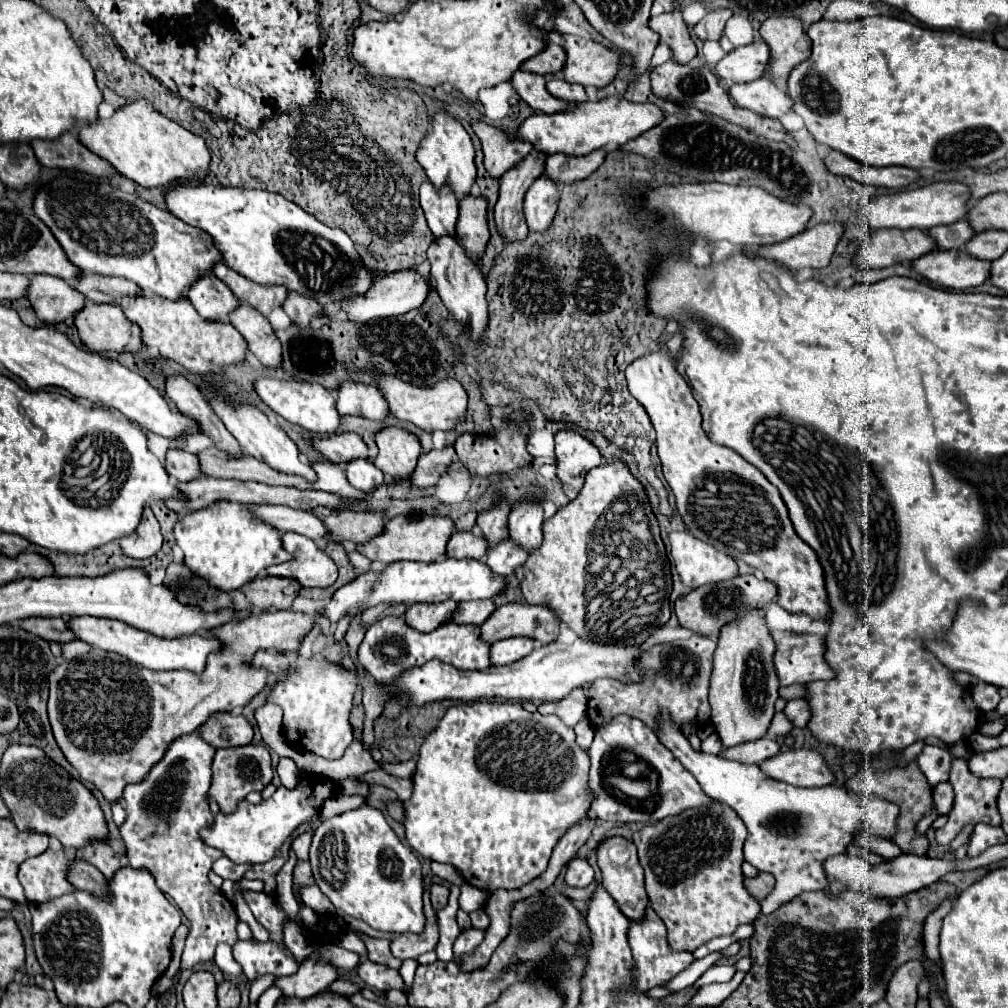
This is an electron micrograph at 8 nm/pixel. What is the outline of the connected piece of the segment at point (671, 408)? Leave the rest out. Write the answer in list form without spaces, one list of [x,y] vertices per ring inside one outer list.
[[[665,348],[651,352],[651,356],[643,356],[627,366],[627,382],[629,392],[637,398],[637,402],[645,408],[653,428],[657,430],[657,450],[663,464],[663,474],[671,484],[671,490],[677,498],[677,512],[681,514],[687,530],[705,540],[707,544],[719,548],[721,552],[729,554],[731,558],[739,558],[749,566],[763,572],[767,580],[777,586],[777,604],[791,612],[791,614],[807,614],[811,620],[827,620],[829,618],[829,602],[825,596],[825,574],[821,572],[821,562],[809,544],[805,544],[787,516],[785,502],[781,500],[779,490],[757,470],[749,464],[743,456],[727,446],[713,444],[701,428],[701,412],[699,404],[691,394],[689,384],[679,376],[675,370],[675,358],[665,354]]]

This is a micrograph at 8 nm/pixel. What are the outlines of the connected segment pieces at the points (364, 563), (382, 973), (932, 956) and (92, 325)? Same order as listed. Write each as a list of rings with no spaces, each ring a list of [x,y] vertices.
[[[347,552],[347,558],[355,570],[355,576],[361,576],[361,574],[371,570],[371,562],[365,556],[361,556],[359,552]]]
[[[365,962],[359,966],[359,978],[369,986],[369,988],[375,988],[375,990],[381,990],[381,992],[387,992],[389,988],[399,988],[403,990],[403,980],[399,976],[397,970],[391,970],[387,966],[381,966],[381,964],[375,964],[375,962]]]
[[[951,902],[941,904],[925,922],[925,952],[929,956],[929,960],[937,962],[939,958],[939,932],[941,932],[941,922],[945,918],[945,914],[951,910]]]
[[[85,304],[75,316],[79,338],[91,352],[137,352],[143,342],[137,324],[129,322],[117,304]]]

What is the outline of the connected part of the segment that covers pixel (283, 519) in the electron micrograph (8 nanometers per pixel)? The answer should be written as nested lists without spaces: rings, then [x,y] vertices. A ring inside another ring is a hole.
[[[251,504],[249,508],[253,508],[253,514],[259,516],[261,520],[269,522],[275,528],[281,528],[281,535],[291,530],[315,540],[323,548],[329,542],[329,532],[325,530],[325,524],[313,512],[285,508],[285,506],[253,506]]]

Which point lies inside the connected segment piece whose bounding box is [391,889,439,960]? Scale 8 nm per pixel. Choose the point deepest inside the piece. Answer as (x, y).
(409, 945)

